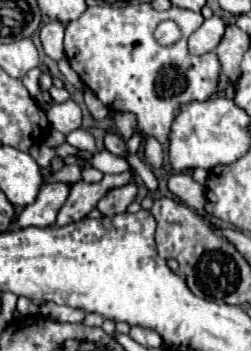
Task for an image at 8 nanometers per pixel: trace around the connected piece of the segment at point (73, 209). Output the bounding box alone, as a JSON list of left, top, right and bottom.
[54,171,132,227]

